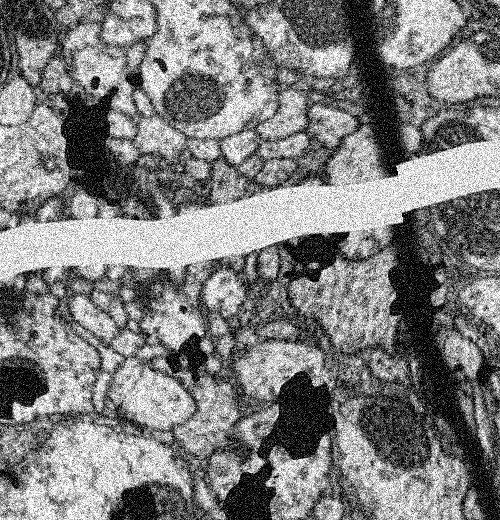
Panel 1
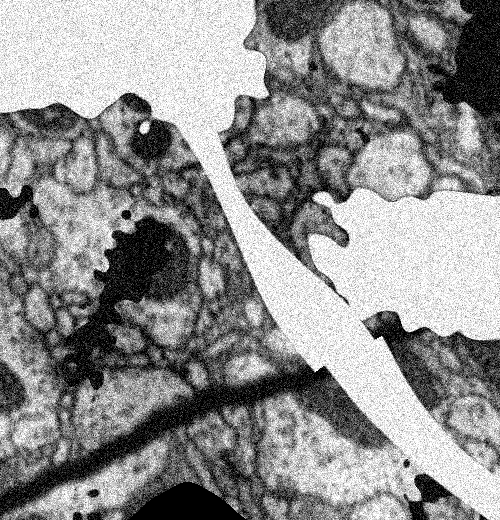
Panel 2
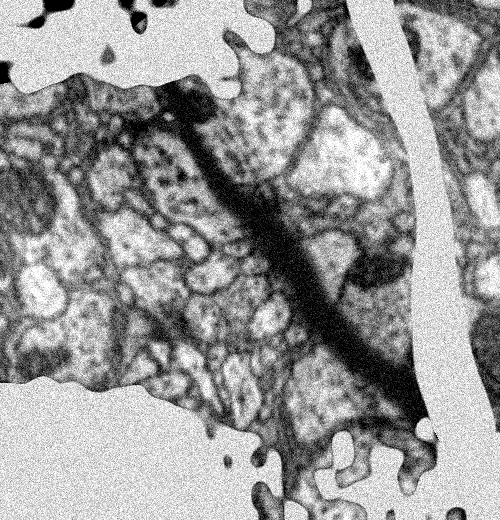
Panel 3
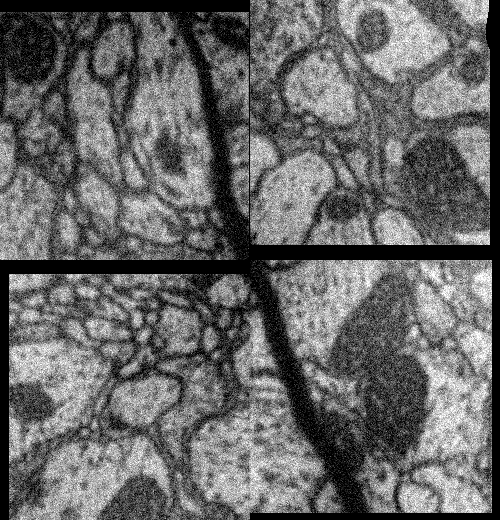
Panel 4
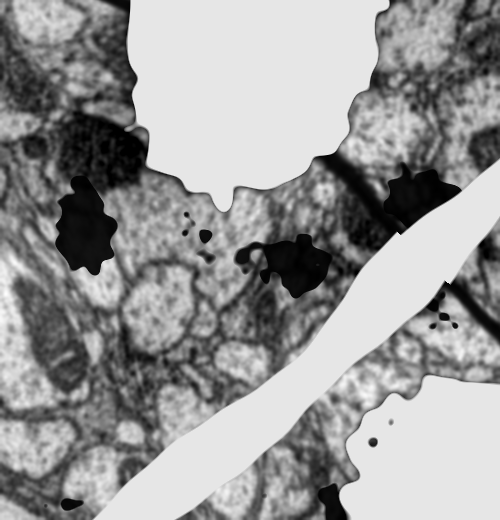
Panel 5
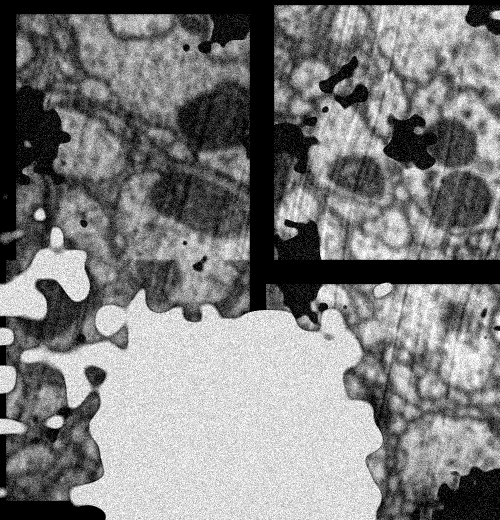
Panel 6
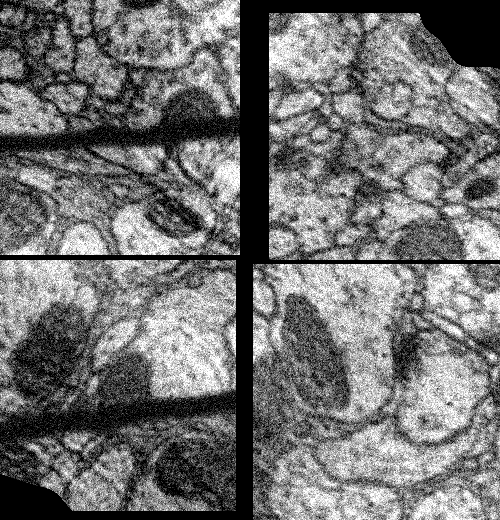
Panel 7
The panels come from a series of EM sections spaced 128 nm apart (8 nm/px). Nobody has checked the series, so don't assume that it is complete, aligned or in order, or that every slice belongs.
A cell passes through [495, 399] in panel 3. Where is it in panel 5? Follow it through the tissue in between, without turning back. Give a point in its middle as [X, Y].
[99, 166]

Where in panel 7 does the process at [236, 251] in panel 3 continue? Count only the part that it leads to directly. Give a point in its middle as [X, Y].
[366, 253]

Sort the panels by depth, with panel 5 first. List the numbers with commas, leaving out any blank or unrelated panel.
5, 2, 6, 7, 1, 4, 3

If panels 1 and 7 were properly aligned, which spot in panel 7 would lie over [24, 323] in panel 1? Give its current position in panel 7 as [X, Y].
[315, 39]

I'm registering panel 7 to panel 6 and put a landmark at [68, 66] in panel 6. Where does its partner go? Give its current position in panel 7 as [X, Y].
[221, 266]

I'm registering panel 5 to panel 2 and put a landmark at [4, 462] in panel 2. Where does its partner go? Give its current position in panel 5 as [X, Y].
[484, 70]

